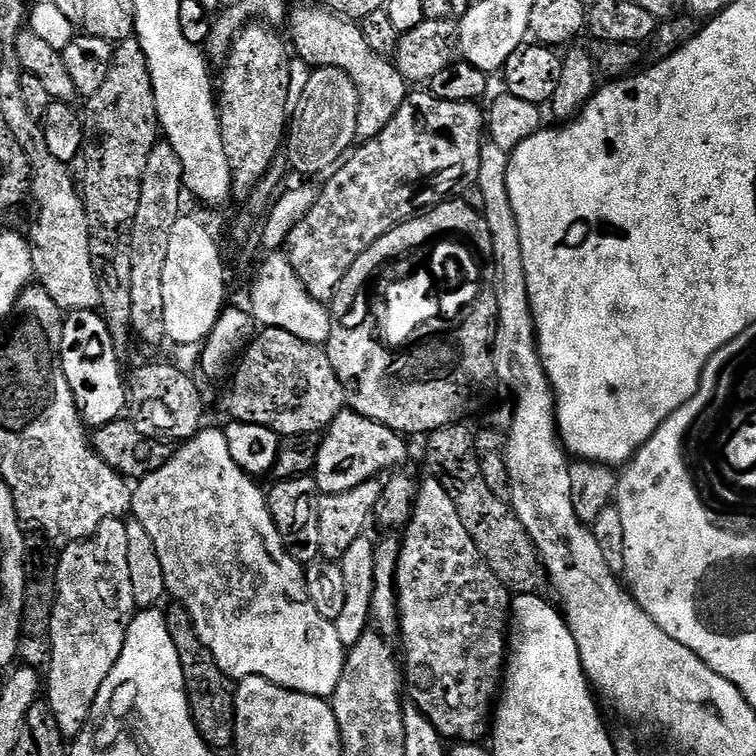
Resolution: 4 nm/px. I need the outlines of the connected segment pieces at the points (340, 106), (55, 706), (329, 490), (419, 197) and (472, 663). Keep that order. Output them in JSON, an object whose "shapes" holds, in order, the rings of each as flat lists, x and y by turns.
{"shapes":[[[317,67,310,82,306,82,306,90,302,90,302,98,298,98,290,112,290,123,286,129,289,169,293,173,301,172,304,178,335,169,353,147,357,122,358,90,354,82,350,82,340,68]],[[123,519,107,520,98,526,96,535,89,536,86,540,73,540,63,545,64,553,59,553,56,562,56,605,52,611,52,621,50,622,50,634,52,635,52,661,48,663,46,669,46,703,54,710,54,718,58,718,58,726,66,738,79,736,81,730,88,726,88,719,94,706,94,698,98,698,98,690,102,690,102,682,114,670,118,658,124,649,128,627,132,617,136,615,138,609,134,602,134,586,130,583,130,561,126,554,126,523]],[[345,410,345,411,342,411,340,413,338,413,338,415,336,415,336,417,334,418,334,422,330,425,328,425,326,431,323,433,323,440,321,442,321,448,318,450,318,454,317,454,317,462,316,462,316,466,315,466,315,469,314,469,314,479,315,479,315,482,316,482,316,487,317,489,319,489,319,491,321,493,323,493,323,495,336,495,336,494,342,494,344,491,350,491,350,489,358,486,360,483,365,483,366,481,368,480,375,480,377,479,377,477,379,477,382,473,379,473,379,472,384,472,384,473,387,473,389,470,392,470,392,469,395,469,397,466,400,466,400,465,396,465,395,464,400,464,403,462,404,459,407,458,408,456,408,448,406,445,404,445,404,440,405,440,405,437,403,435,401,435,401,433,399,432,395,432,394,430,390,430,389,428,387,428,386,426,382,426,381,424,379,424,378,422,374,422,373,420,371,420,370,418,366,418,365,416,363,416,362,414,358,414,357,412,353,412,351,410]],[[427,90,413,91,411,95,409,95,408,100,402,102,402,110,398,110,398,114,394,114,394,122,390,122,390,126,386,126,386,130,382,130,382,134,378,134,378,138,374,138,365,144,360,144,359,147,327,177,329,180,325,182,324,189,321,187,319,191,317,191,314,206,310,206,310,210,298,221,294,226,294,230,290,230,286,245,286,255,290,266,294,266,294,274,298,274,302,286,306,286,306,290,313,298,321,302,330,302,334,298,334,294,338,290,342,278,346,278,346,270,350,270,350,266,354,266,354,262,357,258,361,256,362,253,367,252,370,245,374,242,378,242,378,238,382,238,382,234,386,234,390,229,397,228,398,225,403,224,405,220,411,220,413,216,429,208,434,208,446,200,463,197,466,188,476,184,482,146,486,143,486,112,483,107,479,108,480,106,479,103,471,100,459,100,458,102,440,100]],[[427,479,419,481,416,505,412,511,412,517,408,519,402,532,402,551,396,567,396,607,400,609,398,636,399,639,404,639,402,664,406,669,406,688,410,693,411,703,419,708,425,718,439,730,445,741,480,742,489,735,490,721,494,716,494,705,502,691,506,668,506,633,510,628,510,592,496,577,494,570,490,570,490,566,486,566,486,562,481,558,478,546,474,546,474,538,470,538,466,526,462,526,462,518,458,514,458,506,454,506,454,498,446,494,446,490,436,479]]]}

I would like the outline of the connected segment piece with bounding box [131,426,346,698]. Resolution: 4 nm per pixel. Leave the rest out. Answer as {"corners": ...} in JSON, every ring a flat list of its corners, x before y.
{"corners":[[203,427,195,436,185,441,179,447,181,449,178,448,160,470,155,470,149,476,138,480,132,494,131,515,138,522,142,522,146,534,150,534,150,539,154,541,154,550,158,550,158,562,162,562,162,574,166,574,168,596,190,614,198,638,204,643,206,650,210,650,210,654,214,654,214,662,218,662,218,666,225,674,231,676,236,682,250,675,258,675,280,687,289,688,291,691,330,698,334,694,334,690,338,690,338,678,342,678,346,659,346,649,342,638,338,638,335,623,322,618,322,614,318,614,318,610,314,610,314,602,310,602,310,594,306,590,304,568,288,553,282,542,282,534,278,534,278,526,274,526,274,518,268,509,268,497,265,489,263,487,260,489,256,485,259,483,248,473,243,472,234,462,223,429,208,427]]}

